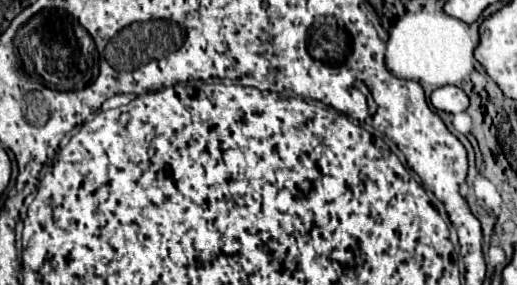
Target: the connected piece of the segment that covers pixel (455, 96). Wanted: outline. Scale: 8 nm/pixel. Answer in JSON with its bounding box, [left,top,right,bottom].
[431,86,469,114]

